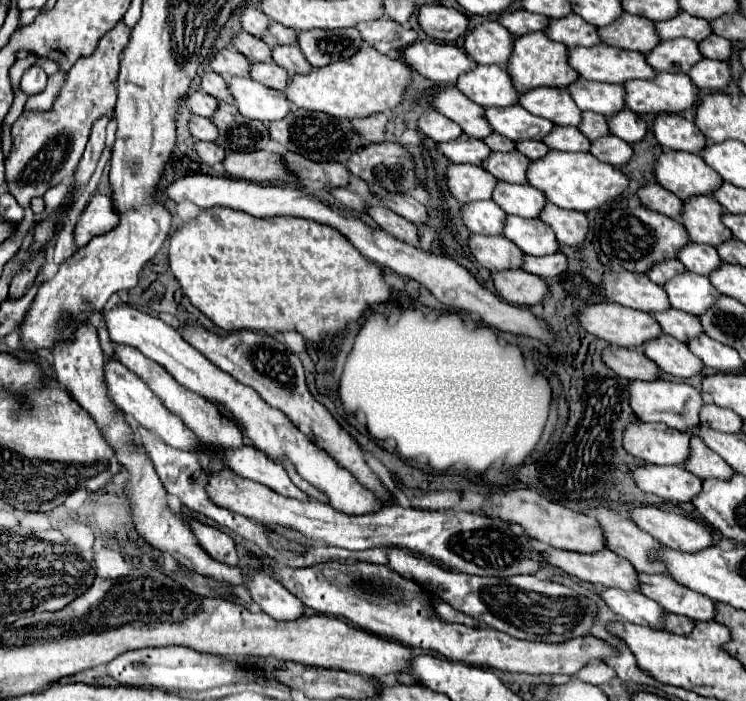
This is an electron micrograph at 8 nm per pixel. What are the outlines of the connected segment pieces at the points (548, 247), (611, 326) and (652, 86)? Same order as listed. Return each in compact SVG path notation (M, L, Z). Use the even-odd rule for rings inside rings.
M507 216L503 226L503 236L517 244L525 254L545 256L555 254L559 242L553 230L541 220L525 220L519 216Z
M613 302L589 304L579 312L579 324L583 324L589 334L609 344L635 350L639 350L645 340L661 334L661 328L651 314Z
M657 72L655 80L629 80L623 88L627 108L637 114L683 112L697 102L697 88L687 74Z

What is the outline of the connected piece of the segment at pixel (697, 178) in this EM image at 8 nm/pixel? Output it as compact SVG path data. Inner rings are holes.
M667 150L655 160L653 174L665 190L673 192L681 200L699 194L711 194L723 182L715 170L703 164L699 154L675 150Z

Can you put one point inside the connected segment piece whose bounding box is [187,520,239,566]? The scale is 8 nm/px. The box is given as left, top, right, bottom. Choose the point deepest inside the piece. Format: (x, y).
(218, 545)

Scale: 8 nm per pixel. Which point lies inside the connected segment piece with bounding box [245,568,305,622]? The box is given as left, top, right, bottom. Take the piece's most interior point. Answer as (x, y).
(272, 597)

